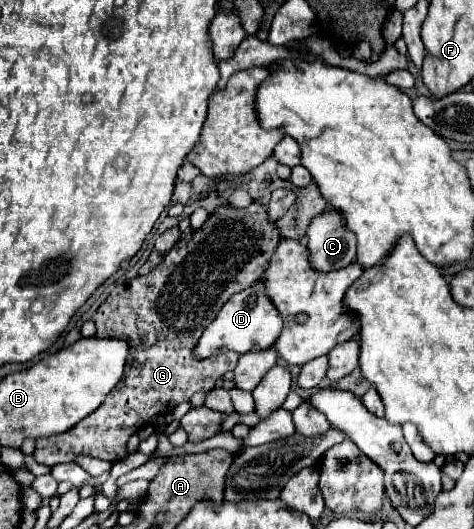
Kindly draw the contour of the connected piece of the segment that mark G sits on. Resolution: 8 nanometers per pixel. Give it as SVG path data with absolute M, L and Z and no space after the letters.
M253 202L247 208L237 210L223 204L217 208L215 214L207 218L207 222L197 232L185 234L185 238L181 236L181 240L163 258L163 262L157 268L153 268L147 276L135 276L131 280L121 282L109 294L109 298L99 306L95 314L95 326L97 326L95 336L125 340L129 344L129 356L127 356L129 368L125 368L125 374L119 380L119 384L113 388L111 394L107 394L103 406L99 406L99 410L91 414L91 418L83 418L83 422L77 422L71 430L63 434L55 434L55 438L39 438L39 442L35 442L33 458L39 464L49 464L49 466L61 462L73 462L79 454L87 454L109 462L125 460L129 436L135 434L139 428L143 428L145 422L153 422L157 416L171 414L175 406L187 402L197 392L209 392L215 386L217 378L221 378L227 370L233 370L237 366L239 354L227 352L217 358L195 360L191 354L193 346L197 344L205 326L217 316L221 306L229 300L229 296L245 290L263 274L279 240L281 240L279 230L273 222L267 220L265 206Z

